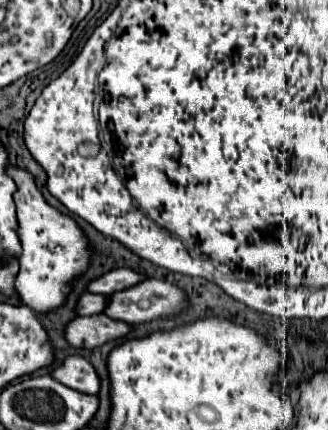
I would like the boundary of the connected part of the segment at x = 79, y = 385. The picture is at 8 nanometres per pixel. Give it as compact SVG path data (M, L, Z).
M80 355L66 357L66 361L58 369L52 371L52 377L80 393L98 395L100 391L100 379L98 379L96 369L92 367L90 361L86 361Z

